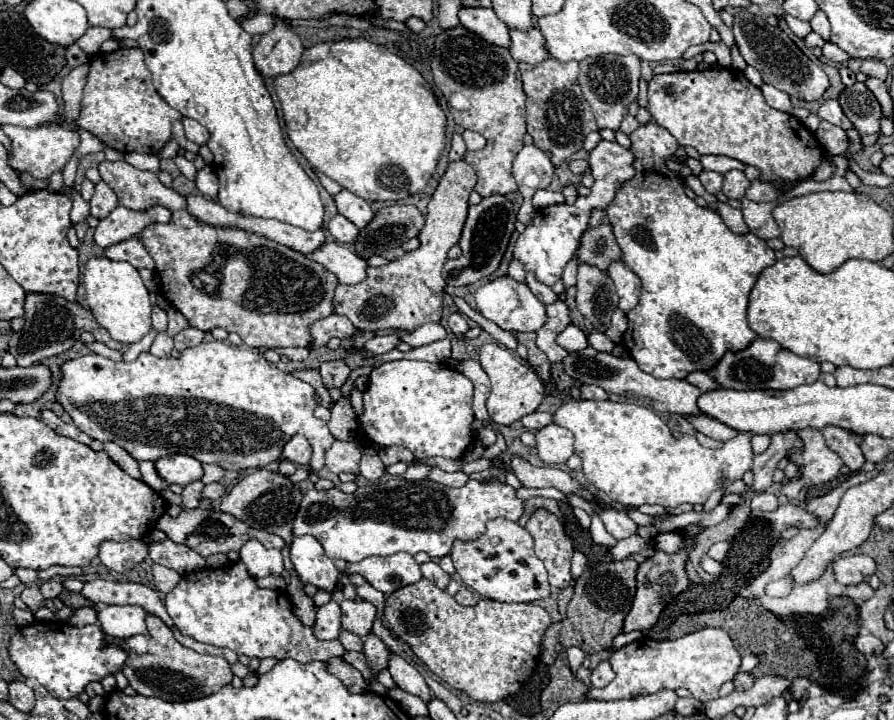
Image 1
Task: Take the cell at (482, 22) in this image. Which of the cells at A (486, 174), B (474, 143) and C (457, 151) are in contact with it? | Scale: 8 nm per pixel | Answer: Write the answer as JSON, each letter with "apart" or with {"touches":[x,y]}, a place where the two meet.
{"A":{"touches":[482,37]},"B":"apart","C":"apart"}

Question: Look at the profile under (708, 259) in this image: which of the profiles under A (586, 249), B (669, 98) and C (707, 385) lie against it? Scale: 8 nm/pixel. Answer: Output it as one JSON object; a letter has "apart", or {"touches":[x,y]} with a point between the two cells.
{"A":{"touches":[615,237]},"B":{"touches":[667,130]},"C":{"touches":[696,371]}}

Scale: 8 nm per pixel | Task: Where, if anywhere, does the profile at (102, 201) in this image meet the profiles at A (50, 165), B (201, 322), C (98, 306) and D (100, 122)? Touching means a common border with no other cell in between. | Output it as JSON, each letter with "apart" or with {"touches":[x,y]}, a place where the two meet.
{"A":"apart","B":{"touches":[111,189]},"C":"apart","D":"apart"}

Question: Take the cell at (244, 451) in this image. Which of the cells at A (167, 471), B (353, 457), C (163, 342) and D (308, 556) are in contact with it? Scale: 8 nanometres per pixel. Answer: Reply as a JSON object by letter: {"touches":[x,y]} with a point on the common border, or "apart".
{"A":{"touches":[180,453]},"B":{"touches":[326,452]},"C":{"touches":[156,355]},"D":"apart"}

